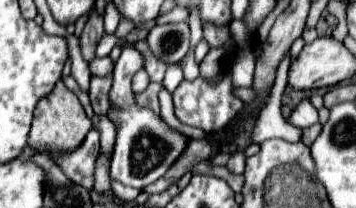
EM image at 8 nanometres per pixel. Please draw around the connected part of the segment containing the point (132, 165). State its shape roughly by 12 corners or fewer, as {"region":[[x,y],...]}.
{"region":[[133,42],[121,46],[109,92],[119,130],[111,180],[137,190],[161,178],[187,146],[135,104],[143,70]]}

